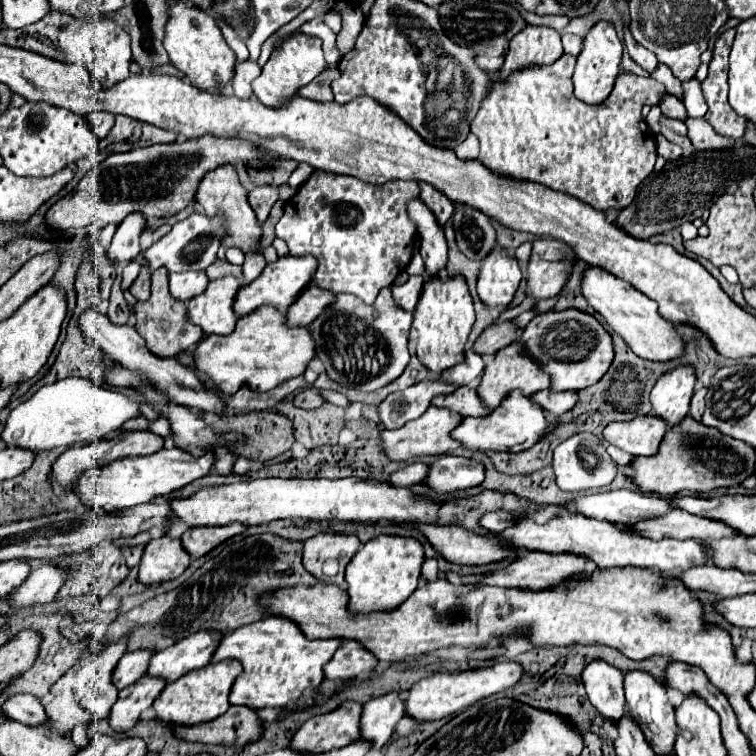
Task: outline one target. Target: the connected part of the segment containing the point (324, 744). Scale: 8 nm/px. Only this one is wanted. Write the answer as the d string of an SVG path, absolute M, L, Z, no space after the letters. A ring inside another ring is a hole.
M345 702L327 714L309 718L293 736L291 748L297 752L327 752L359 740L363 704Z

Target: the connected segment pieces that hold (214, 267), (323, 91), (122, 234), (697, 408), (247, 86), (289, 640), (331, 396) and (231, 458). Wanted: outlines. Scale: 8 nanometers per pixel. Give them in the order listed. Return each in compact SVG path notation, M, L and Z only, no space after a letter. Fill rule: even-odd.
M217 258L217 260L207 268L207 276L209 276L209 280L217 280L217 278L221 278L221 276L237 276L237 278L241 280L241 278L243 278L243 268L231 264L231 262L227 262L227 260L219 260L219 258Z
M327 66L325 72L321 72L321 76L313 78L305 88L301 88L297 94L309 100L317 100L317 102L329 102L333 100L333 92L331 92L331 82L339 78L339 70L335 66Z
M129 214L117 228L113 242L107 250L107 256L111 260L121 260L121 262L129 262L133 260L139 252L141 252L141 244L139 238L143 234L143 230L147 228L147 220L141 214Z
M701 386L701 388L693 394L693 398L691 398L691 410L689 410L689 414L691 414L695 420L701 420L701 414L703 414L703 410L705 410L705 402L703 402L705 394L707 394L707 388Z
M247 58L243 62L237 62L237 68L235 68L235 76L233 76L233 90L235 90L235 96L239 98L249 98L253 96L253 90L251 90L251 82L259 76L261 68L255 60Z
M267 616L249 626L241 626L229 636L223 636L211 662L237 658L243 664L243 674L231 688L229 702L261 708L291 708L305 692L313 692L323 682L323 666L333 658L333 652L343 640L305 640L301 628L285 616Z
M321 390L320 394L328 402L341 406L343 408L347 408L350 404L348 398L339 392L332 391L332 390Z
M220 447L219 450L217 450L216 456L217 460L215 460L215 468L213 468L213 470L215 470L218 475L230 474L238 456L225 447Z

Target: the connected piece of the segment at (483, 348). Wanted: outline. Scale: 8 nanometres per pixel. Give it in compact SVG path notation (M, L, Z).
M501 322L501 324L491 324L481 332L481 336L475 340L473 350L477 354L495 354L497 350L509 346L511 342L519 340L519 328L513 326L511 322Z

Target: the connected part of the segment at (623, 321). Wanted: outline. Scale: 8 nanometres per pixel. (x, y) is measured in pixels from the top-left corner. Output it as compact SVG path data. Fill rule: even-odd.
M587 264L587 268L583 270L583 278L581 278L581 292L585 300L589 302L589 306L593 306L607 320L607 324L619 336L623 336L623 340L629 344L629 348L637 356L645 360L661 360L661 362L681 356L683 340L675 332L673 324L657 312L657 304L649 296L633 288L629 282L613 276L607 270L593 268L591 264Z

